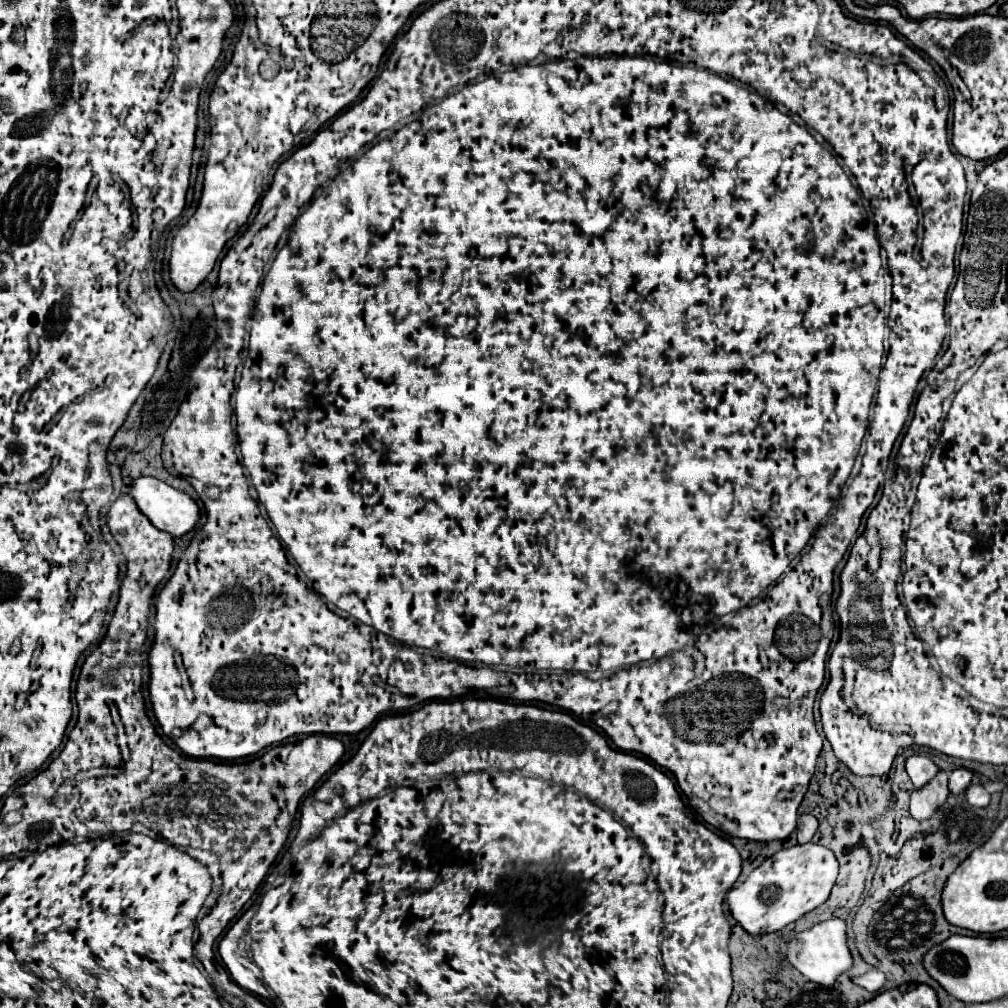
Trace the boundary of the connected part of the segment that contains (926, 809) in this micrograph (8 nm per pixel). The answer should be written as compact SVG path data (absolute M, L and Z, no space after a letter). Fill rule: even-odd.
M944 770L930 780L930 784L924 784L922 788L914 790L910 796L910 814L916 820L930 818L948 798L948 774Z

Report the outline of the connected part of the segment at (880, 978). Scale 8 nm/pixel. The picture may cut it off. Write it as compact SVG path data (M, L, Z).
M874 968L864 975L853 979L853 982L870 992L876 993L885 984L885 975Z

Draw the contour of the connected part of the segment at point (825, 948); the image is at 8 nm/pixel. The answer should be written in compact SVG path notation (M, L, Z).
M832 918L796 934L786 948L786 960L810 982L830 988L836 978L852 966L852 954L846 946L846 922Z

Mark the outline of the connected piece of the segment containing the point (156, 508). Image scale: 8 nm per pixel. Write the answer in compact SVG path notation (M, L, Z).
M142 476L142 478L134 480L134 484L130 488L130 494L132 494L138 510L162 532L168 532L172 536L184 536L198 522L198 506L196 506L196 502L188 494L164 484L162 480Z

